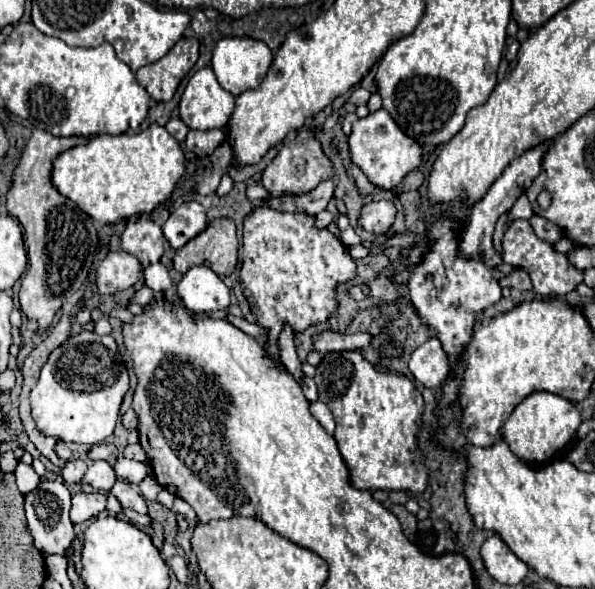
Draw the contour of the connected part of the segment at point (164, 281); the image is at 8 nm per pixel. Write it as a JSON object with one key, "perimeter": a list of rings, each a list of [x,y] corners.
{"perimeter":[[[154,263],[154,265],[148,265],[146,271],[144,271],[144,277],[146,277],[146,285],[152,289],[152,291],[172,291],[174,285],[172,285],[172,279],[168,275],[168,269],[164,267],[164,263]]]}

